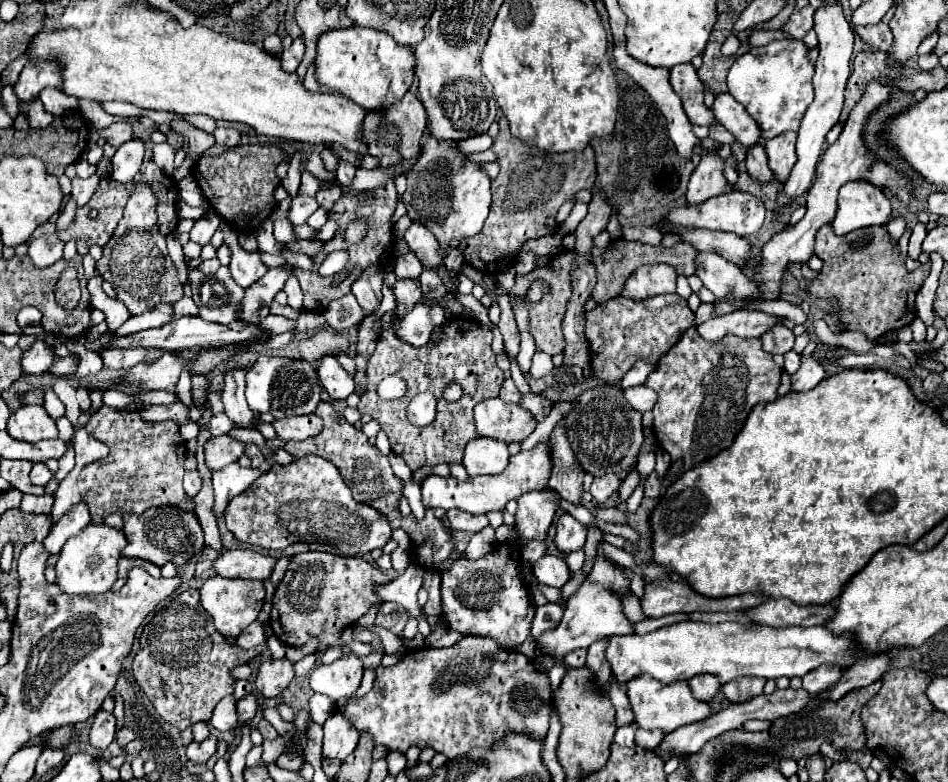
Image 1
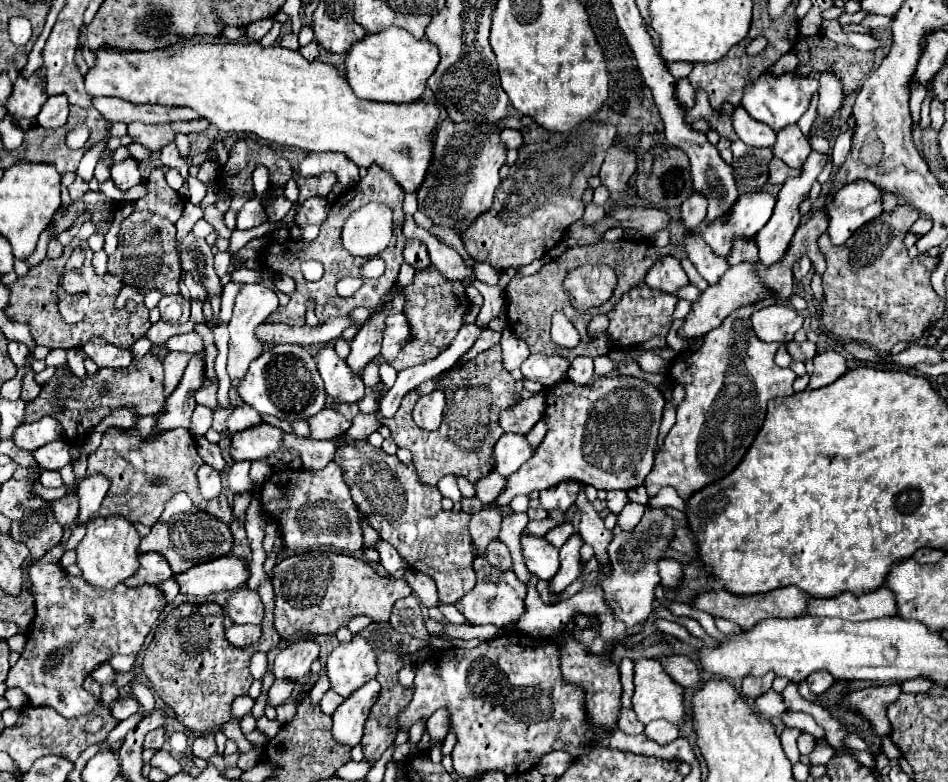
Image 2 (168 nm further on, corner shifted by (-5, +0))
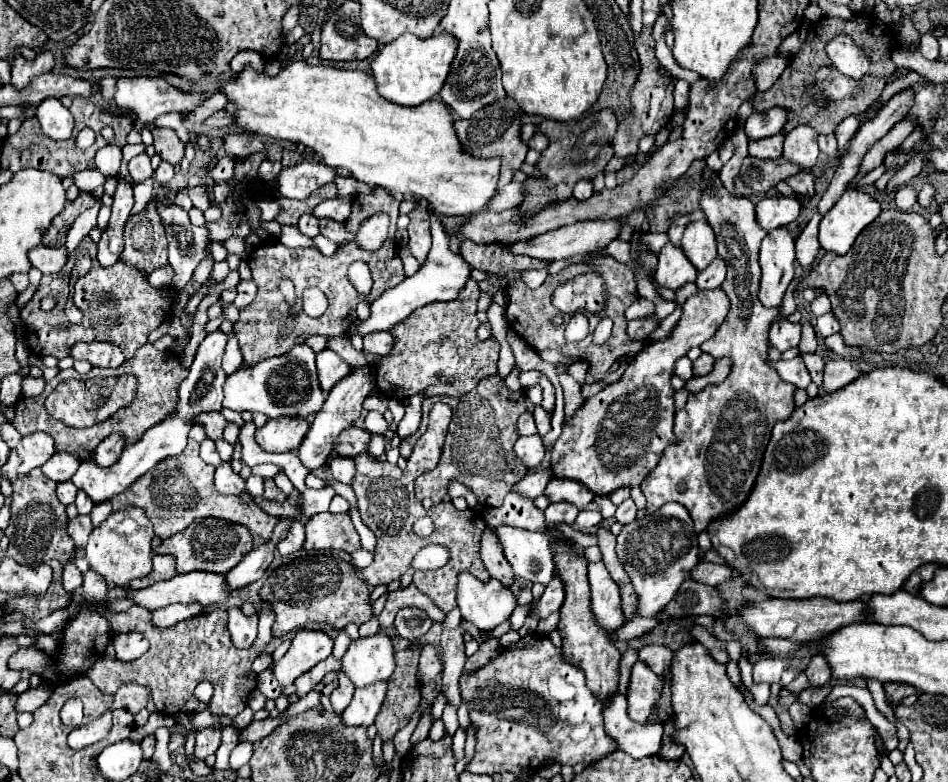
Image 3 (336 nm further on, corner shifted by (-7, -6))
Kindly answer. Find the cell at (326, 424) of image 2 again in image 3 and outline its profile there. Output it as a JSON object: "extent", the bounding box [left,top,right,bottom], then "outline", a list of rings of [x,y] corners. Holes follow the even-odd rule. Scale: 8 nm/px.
{"extent":[334,427,370,457],"outline":[[[348,427],[338,437],[338,443],[334,443],[334,453],[340,457],[356,457],[360,453],[368,451],[370,445],[370,431],[360,427]]]}

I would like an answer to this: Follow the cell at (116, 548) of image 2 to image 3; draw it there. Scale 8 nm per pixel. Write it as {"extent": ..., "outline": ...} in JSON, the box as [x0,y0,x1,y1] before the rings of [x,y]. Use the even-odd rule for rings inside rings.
{"extent":[86,507,154,587],"outline":[[[124,507],[120,511],[110,513],[110,517],[90,533],[90,539],[86,545],[86,559],[90,561],[92,571],[100,573],[110,587],[128,585],[132,579],[138,579],[150,573],[152,539],[154,539],[154,527],[146,517],[146,513],[138,507]]]}

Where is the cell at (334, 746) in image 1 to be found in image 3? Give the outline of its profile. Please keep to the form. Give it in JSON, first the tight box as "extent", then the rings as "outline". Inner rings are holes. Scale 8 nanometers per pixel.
{"extent":[342,681,386,727],"outline":[[[386,681],[372,683],[368,687],[358,687],[352,703],[344,709],[342,719],[352,727],[370,727],[384,703],[386,697]]]}

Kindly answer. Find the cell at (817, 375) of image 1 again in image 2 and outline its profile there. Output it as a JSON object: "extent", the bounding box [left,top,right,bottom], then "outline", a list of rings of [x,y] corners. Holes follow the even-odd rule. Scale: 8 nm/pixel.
{"extent":[808,351,846,389],"outline":[[[826,351],[814,357],[814,373],[810,375],[808,389],[820,389],[834,383],[842,373],[846,373],[846,359],[836,351]]]}

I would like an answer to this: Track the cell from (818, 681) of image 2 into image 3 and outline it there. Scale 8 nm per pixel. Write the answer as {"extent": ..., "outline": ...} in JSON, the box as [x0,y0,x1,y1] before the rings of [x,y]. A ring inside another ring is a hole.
{"extent":[804,653,832,687],"outline":[[[820,653],[810,657],[804,673],[808,675],[808,679],[812,681],[814,687],[824,687],[832,677],[832,671],[830,671],[830,665],[826,663],[826,657],[820,655]]]}

